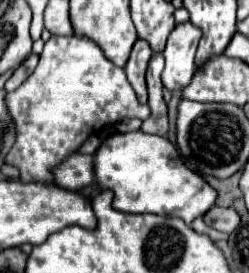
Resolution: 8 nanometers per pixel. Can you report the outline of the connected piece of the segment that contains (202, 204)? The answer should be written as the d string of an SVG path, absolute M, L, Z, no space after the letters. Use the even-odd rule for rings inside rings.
M143 131L115 133L107 137L93 155L95 181L101 189L113 191L113 207L123 213L155 213L165 217L179 217L187 225L203 217L215 203L215 191L201 175L193 173L179 159L175 145L165 137Z

